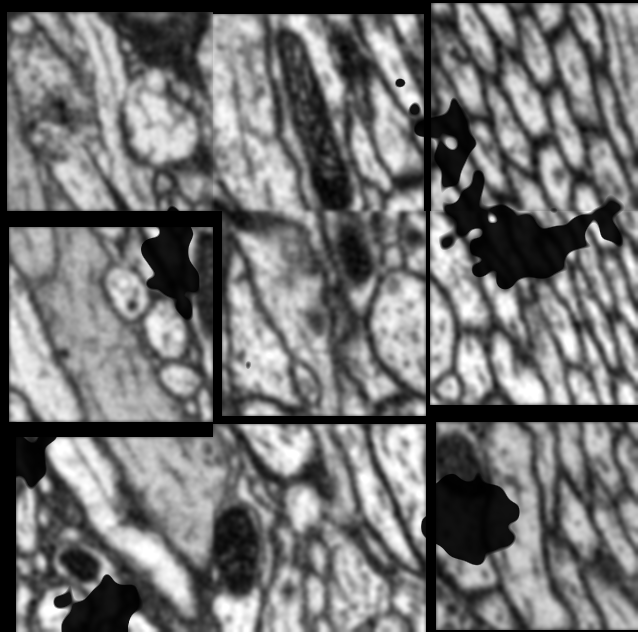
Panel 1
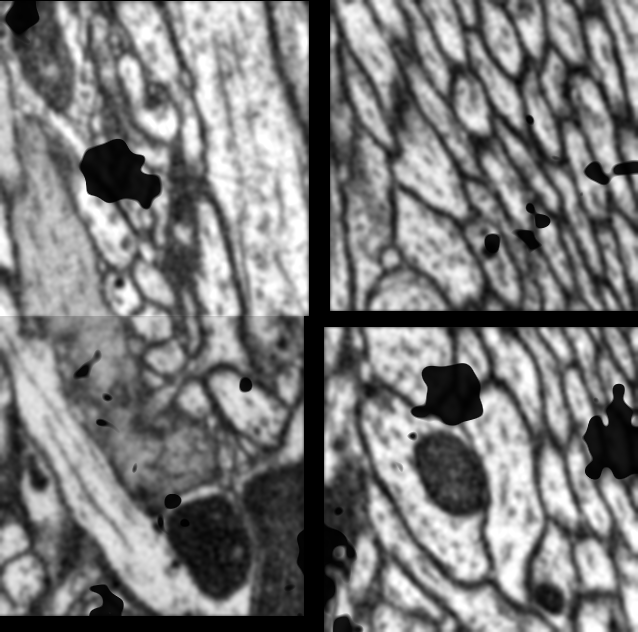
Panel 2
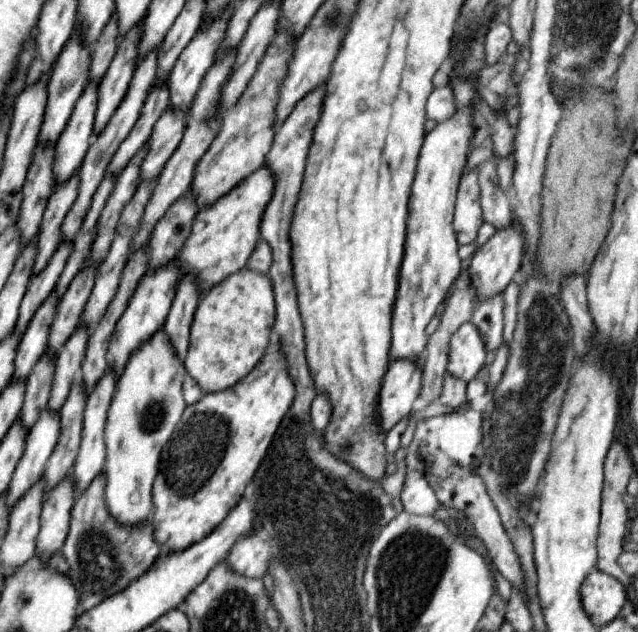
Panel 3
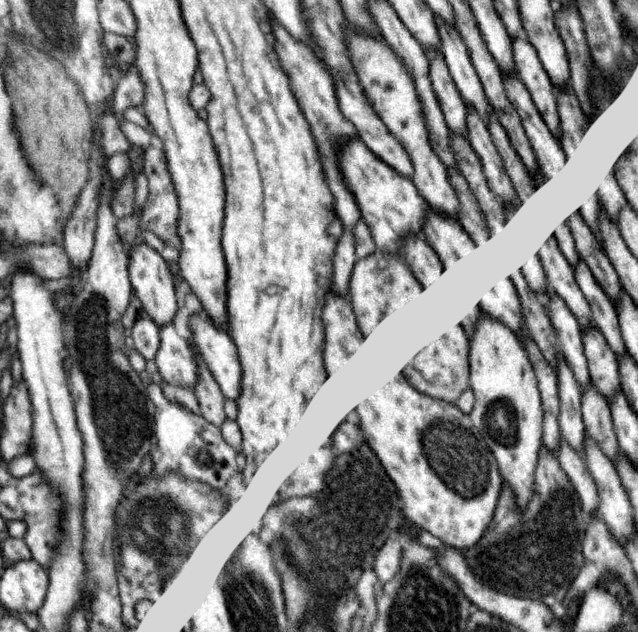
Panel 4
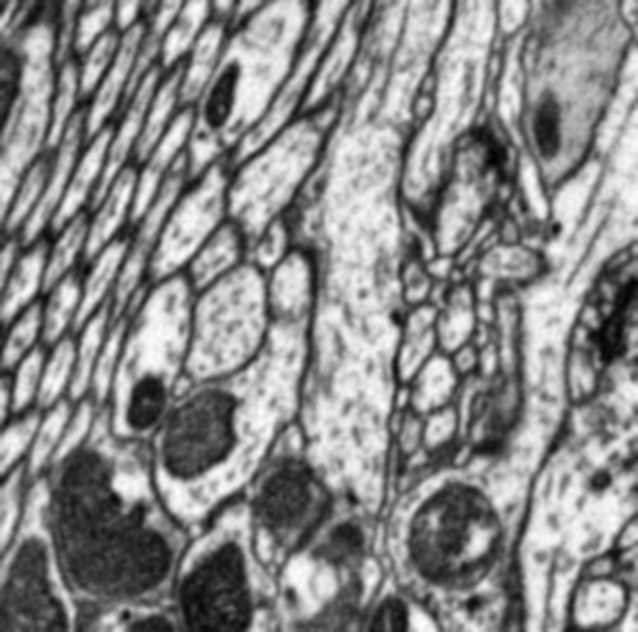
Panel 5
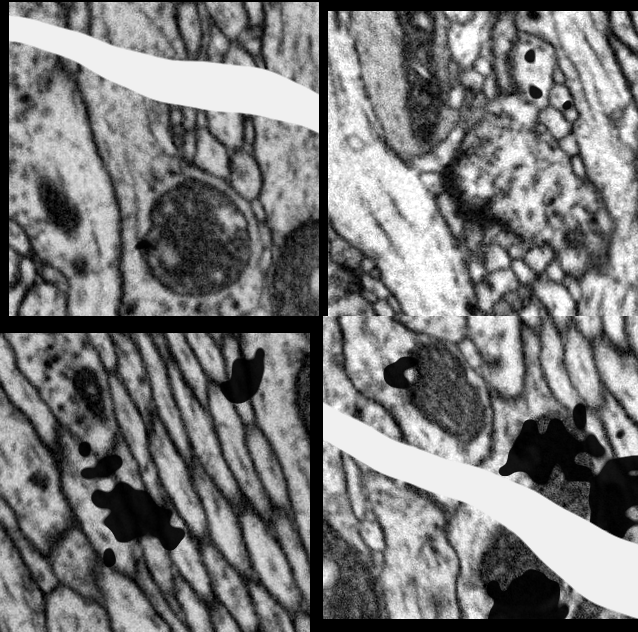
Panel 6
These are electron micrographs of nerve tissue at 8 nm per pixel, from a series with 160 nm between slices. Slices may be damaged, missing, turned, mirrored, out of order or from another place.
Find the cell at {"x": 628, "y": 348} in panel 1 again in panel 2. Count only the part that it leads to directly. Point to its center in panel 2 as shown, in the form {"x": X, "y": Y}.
{"x": 617, "y": 342}

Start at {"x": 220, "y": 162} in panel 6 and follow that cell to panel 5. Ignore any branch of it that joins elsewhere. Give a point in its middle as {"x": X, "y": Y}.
{"x": 437, "y": 430}

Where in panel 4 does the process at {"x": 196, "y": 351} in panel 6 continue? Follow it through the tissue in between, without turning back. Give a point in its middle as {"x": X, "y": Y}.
{"x": 530, "y": 73}

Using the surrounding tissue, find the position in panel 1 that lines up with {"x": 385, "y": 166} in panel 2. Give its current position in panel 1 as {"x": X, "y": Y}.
{"x": 373, "y": 186}

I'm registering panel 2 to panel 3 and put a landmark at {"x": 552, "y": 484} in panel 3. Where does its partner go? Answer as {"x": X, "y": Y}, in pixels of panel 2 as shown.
{"x": 70, "y": 468}

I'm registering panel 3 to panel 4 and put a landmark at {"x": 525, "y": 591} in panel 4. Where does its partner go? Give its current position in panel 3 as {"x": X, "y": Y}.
{"x": 117, "y": 587}

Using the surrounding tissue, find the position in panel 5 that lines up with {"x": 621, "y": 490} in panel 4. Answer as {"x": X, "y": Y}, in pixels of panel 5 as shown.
{"x": 23, "y": 484}

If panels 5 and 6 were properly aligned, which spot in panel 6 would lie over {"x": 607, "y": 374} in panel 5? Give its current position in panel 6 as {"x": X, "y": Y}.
{"x": 34, "y": 71}

